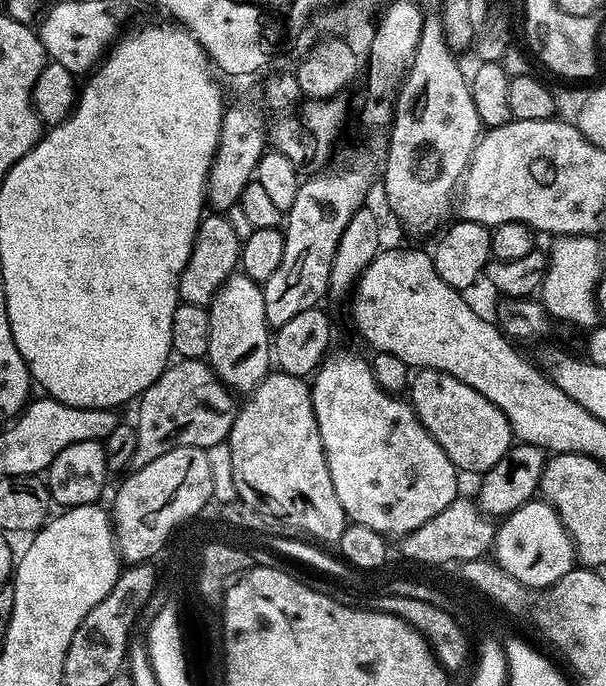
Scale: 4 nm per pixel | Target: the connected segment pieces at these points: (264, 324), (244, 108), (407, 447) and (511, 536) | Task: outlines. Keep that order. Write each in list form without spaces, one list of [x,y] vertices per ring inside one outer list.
[[[233,274],[216,291],[207,309],[210,318],[207,363],[233,393],[247,394],[263,382],[274,364],[263,287],[246,275]]]
[[[240,104],[237,108],[232,108],[232,106],[225,107],[224,110],[224,117],[222,118],[222,130],[220,131],[220,137],[218,138],[218,146],[216,147],[216,156],[212,159],[212,165],[210,166],[210,170],[208,171],[208,195],[206,197],[207,203],[209,205],[212,204],[217,213],[224,214],[227,213],[229,208],[232,208],[240,203],[240,196],[246,190],[246,186],[250,183],[253,183],[255,174],[256,174],[256,167],[258,166],[258,162],[263,158],[266,145],[269,143],[270,136],[269,133],[266,131],[266,124],[264,128],[264,116],[262,113],[259,112],[256,108],[251,108],[248,104]]]
[[[335,352],[324,357],[323,364],[310,380],[312,405],[330,478],[334,482],[334,494],[338,494],[338,502],[342,502],[342,510],[351,523],[370,526],[370,530],[378,530],[385,538],[405,536],[430,522],[434,514],[442,514],[450,502],[458,499],[458,469],[422,426],[411,403],[378,386],[367,359],[363,360],[352,352]]]
[[[543,498],[527,500],[518,510],[503,517],[492,539],[491,555],[496,565],[529,590],[547,590],[557,584],[577,563],[576,547],[560,516]]]

